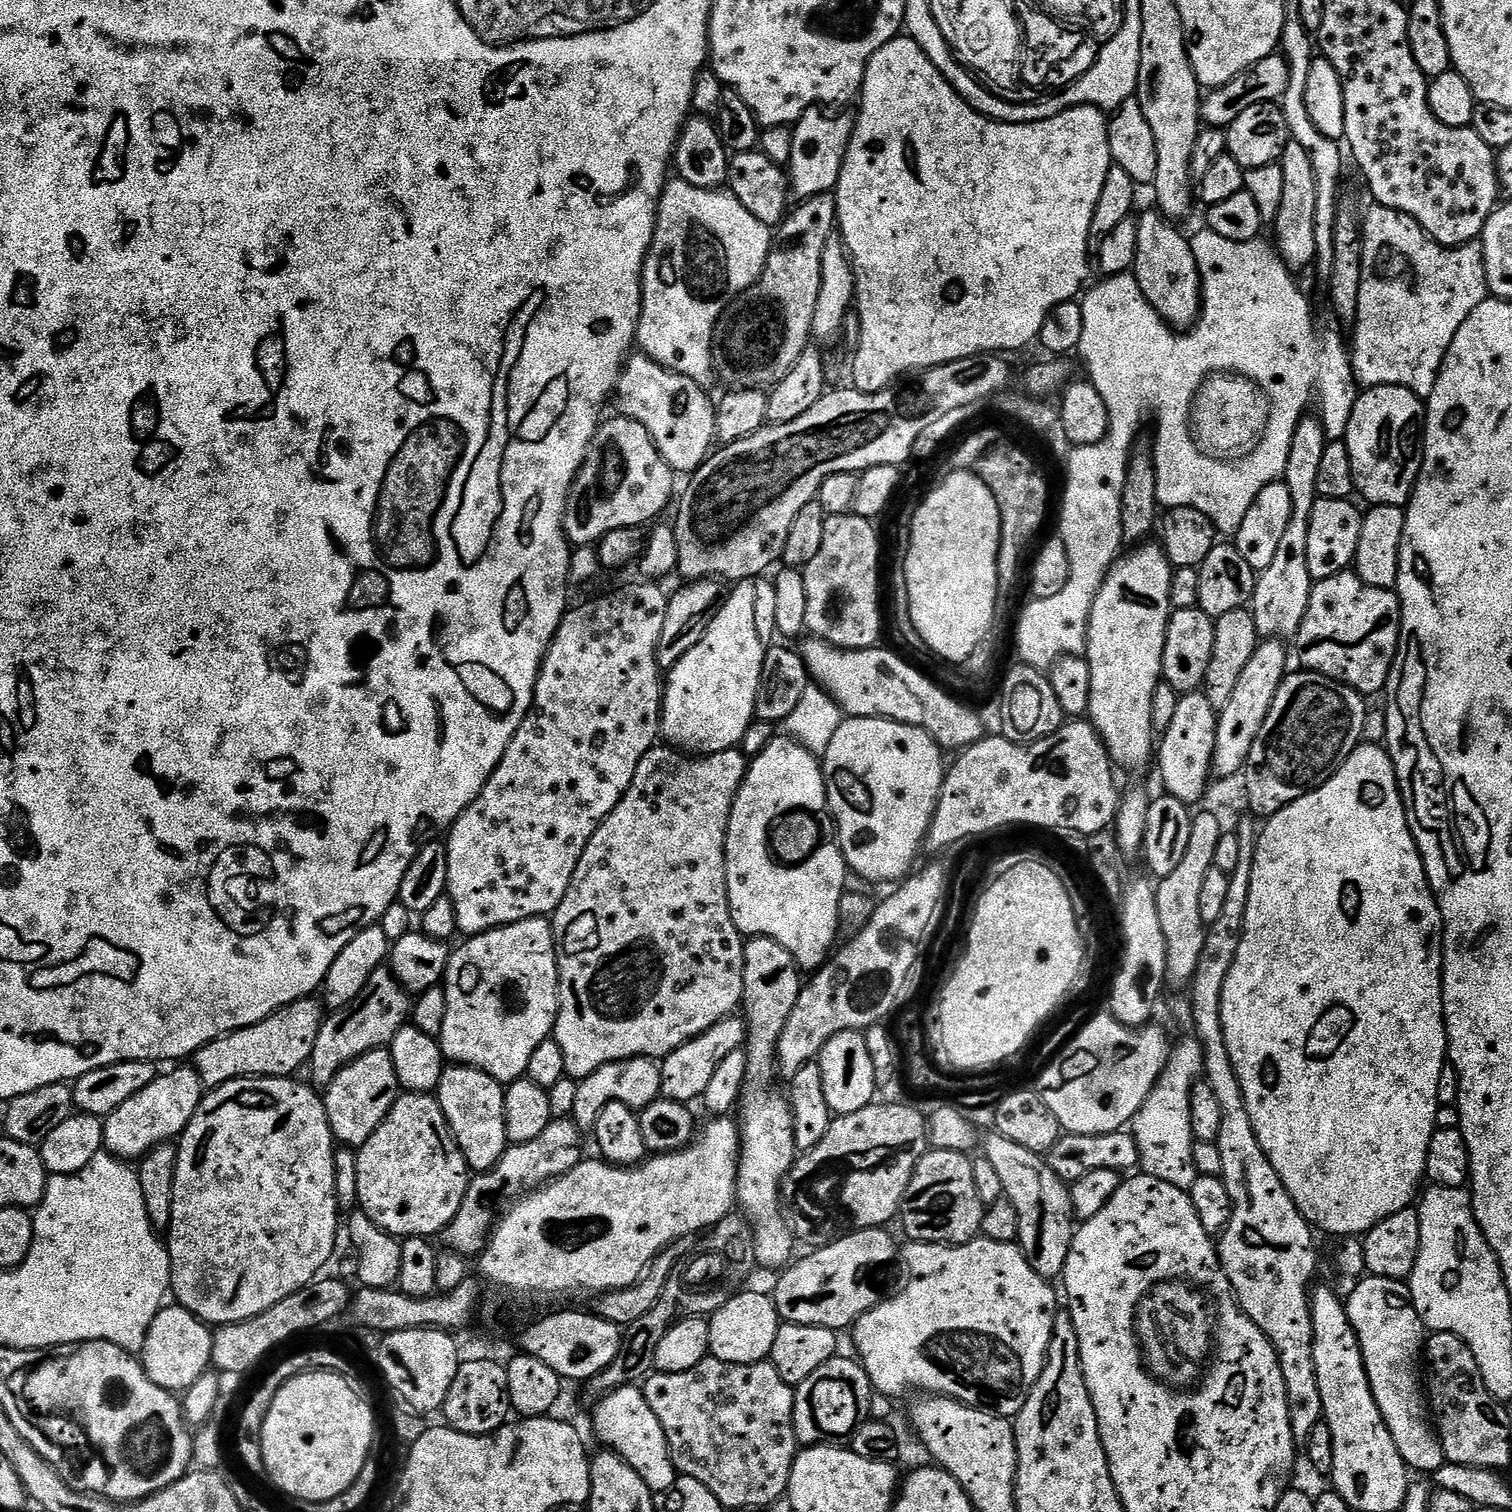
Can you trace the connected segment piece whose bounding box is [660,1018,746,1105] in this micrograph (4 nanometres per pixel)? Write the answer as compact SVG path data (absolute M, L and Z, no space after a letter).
M743 1019L719 1020L714 1026L710 1026L710 1030L703 1032L701 1036L695 1036L694 1039L685 1042L678 1050L674 1050L670 1055L663 1057L660 1064L661 1097L686 1105L691 1105L692 1100L699 1101L703 1097L714 1070L718 1070L718 1062L722 1062L722 1058L726 1058L726 1054L741 1051L745 1044L746 1025Z

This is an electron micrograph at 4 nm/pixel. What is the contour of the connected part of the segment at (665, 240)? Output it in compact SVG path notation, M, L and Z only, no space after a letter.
M679 178L669 179L656 208L656 229L640 274L640 321L636 327L639 351L671 372L708 386L714 380L712 330L717 315L760 277L773 243L773 229L758 222L731 190L699 188Z

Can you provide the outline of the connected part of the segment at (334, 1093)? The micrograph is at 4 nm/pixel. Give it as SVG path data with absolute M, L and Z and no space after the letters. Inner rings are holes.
M376 1048L347 1064L326 1085L326 1091L323 1093L333 1137L343 1147L353 1150L361 1148L370 1138L370 1134L374 1134L374 1130L378 1130L378 1126L394 1106L400 1091L401 1086L394 1070L392 1053L388 1048Z

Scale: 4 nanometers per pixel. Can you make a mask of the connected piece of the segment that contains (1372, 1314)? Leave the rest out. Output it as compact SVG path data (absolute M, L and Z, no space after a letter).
M1371 1274L1365 1275L1356 1285L1358 1285L1357 1288L1346 1296L1346 1307L1350 1326L1356 1331L1356 1337L1360 1343L1374 1402L1378 1402L1378 1410L1382 1414L1384 1424L1390 1430L1390 1438L1394 1438L1394 1446L1398 1446L1398 1454L1402 1454L1409 1469L1413 1473L1436 1472L1446 1461L1439 1435L1430 1419L1426 1392L1422 1387L1422 1353L1426 1343L1426 1329L1420 1320L1418 1310L1412 1305L1408 1285L1399 1280L1387 1280Z

